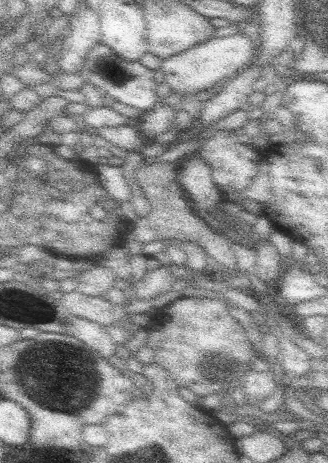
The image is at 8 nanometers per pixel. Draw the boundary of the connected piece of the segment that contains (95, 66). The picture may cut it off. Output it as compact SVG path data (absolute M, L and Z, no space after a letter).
M97 43L89 50L83 66L79 68L78 75L84 81L85 87L91 92L97 92L107 101L114 100L137 109L148 112L158 103L158 82L155 79L154 70L145 67L141 60L127 61L115 54L107 44Z

